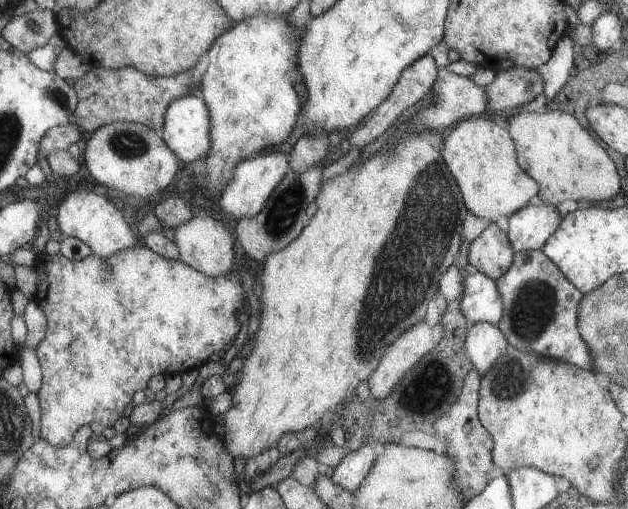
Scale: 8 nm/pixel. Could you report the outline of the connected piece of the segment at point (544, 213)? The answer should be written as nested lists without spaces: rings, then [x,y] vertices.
[[[550,204],[518,209],[508,219],[506,235],[511,249],[514,252],[541,249],[562,220],[557,208]]]

